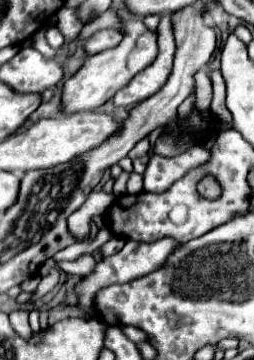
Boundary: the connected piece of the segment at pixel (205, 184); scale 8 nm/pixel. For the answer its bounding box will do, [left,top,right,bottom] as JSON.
[198,177,220,199]

